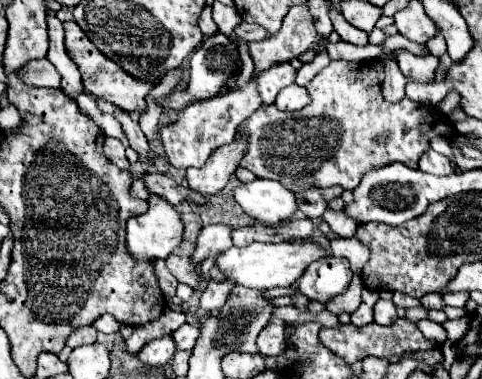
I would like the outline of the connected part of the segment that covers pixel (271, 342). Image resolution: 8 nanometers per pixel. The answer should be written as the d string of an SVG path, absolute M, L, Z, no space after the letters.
M272 320L258 336L256 344L258 350L267 355L278 355L287 348L285 343L285 322L283 320Z

